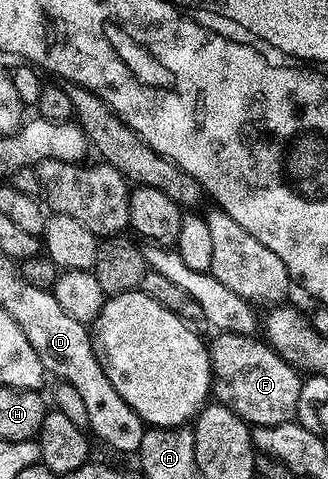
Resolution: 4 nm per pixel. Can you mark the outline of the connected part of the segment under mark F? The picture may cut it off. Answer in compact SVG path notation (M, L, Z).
M221 333L215 337L208 346L215 401L230 407L252 426L277 426L293 421L302 381L301 375L296 375L297 367L280 357L271 345L255 342L255 337Z

